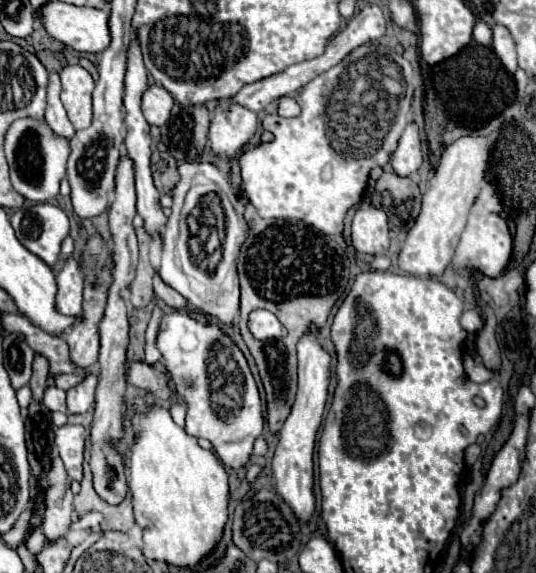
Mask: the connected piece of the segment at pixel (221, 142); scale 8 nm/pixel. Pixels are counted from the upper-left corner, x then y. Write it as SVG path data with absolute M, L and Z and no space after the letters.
M230 99L220 101L216 113L210 123L210 147L218 157L234 159L256 135L258 115L240 109L240 105L232 105Z

